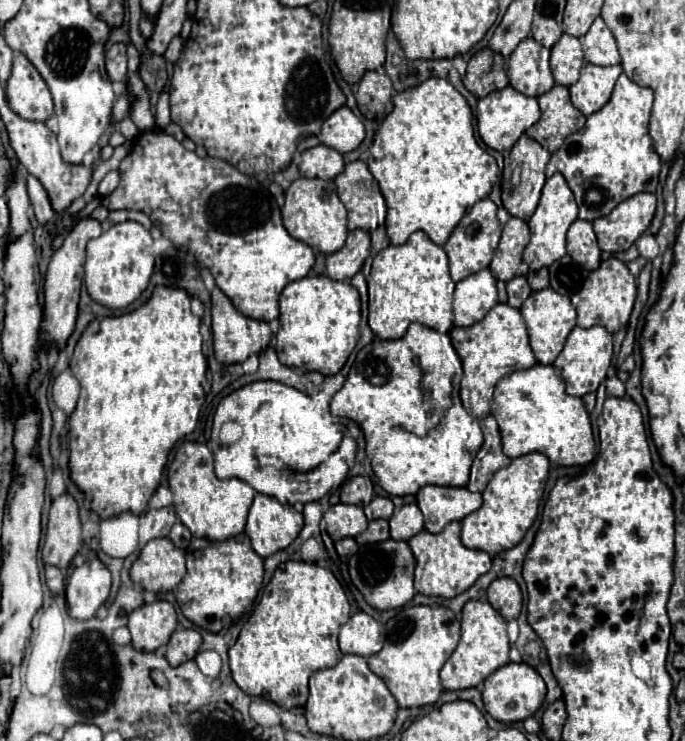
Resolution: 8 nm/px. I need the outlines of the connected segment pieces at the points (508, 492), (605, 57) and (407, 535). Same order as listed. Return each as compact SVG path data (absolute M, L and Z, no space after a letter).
M540 452L518 456L512 460L510 466L500 468L488 482L486 490L482 492L484 496L482 508L468 514L460 522L462 544L466 548L484 550L490 556L514 548L524 538L528 528L534 524L534 518L538 516L538 506L540 506L540 498L544 496L548 470L550 470L550 460Z
M596 18L590 30L580 38L584 48L584 58L596 66L612 66L620 64L620 54L616 48L614 34L608 30L602 18Z
M406 504L400 508L400 512L392 514L389 519L390 536L394 540L410 540L424 528L422 512L416 504Z

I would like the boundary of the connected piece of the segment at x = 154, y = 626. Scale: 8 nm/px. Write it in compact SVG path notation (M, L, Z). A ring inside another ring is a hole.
M156 600L136 608L128 618L128 630L132 634L132 646L140 652L154 652L168 644L176 630L176 610L166 600Z

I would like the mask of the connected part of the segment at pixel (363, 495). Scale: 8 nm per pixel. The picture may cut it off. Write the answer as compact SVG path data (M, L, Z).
M356 476L356 478L348 478L342 486L340 492L340 500L344 504L356 504L356 506L366 506L370 504L374 496L374 484L370 478L366 476Z

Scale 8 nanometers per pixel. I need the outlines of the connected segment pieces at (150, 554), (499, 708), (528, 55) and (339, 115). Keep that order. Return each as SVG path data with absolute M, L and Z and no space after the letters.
M154 538L142 548L138 560L132 564L130 578L136 584L136 588L140 588L140 590L148 590L154 594L170 592L180 584L180 580L186 575L185 556L186 551L176 548L168 538Z
M510 662L486 678L482 698L484 698L486 712L494 720L498 720L502 724L512 724L512 722L530 718L542 706L542 702L546 698L546 684L532 666L528 666L524 662L520 662L520 664Z
M528 38L518 44L507 62L510 86L526 96L542 96L554 86L550 72L550 49Z
M342 106L322 124L318 138L322 144L338 150L340 154L352 152L364 140L363 121L348 106Z

